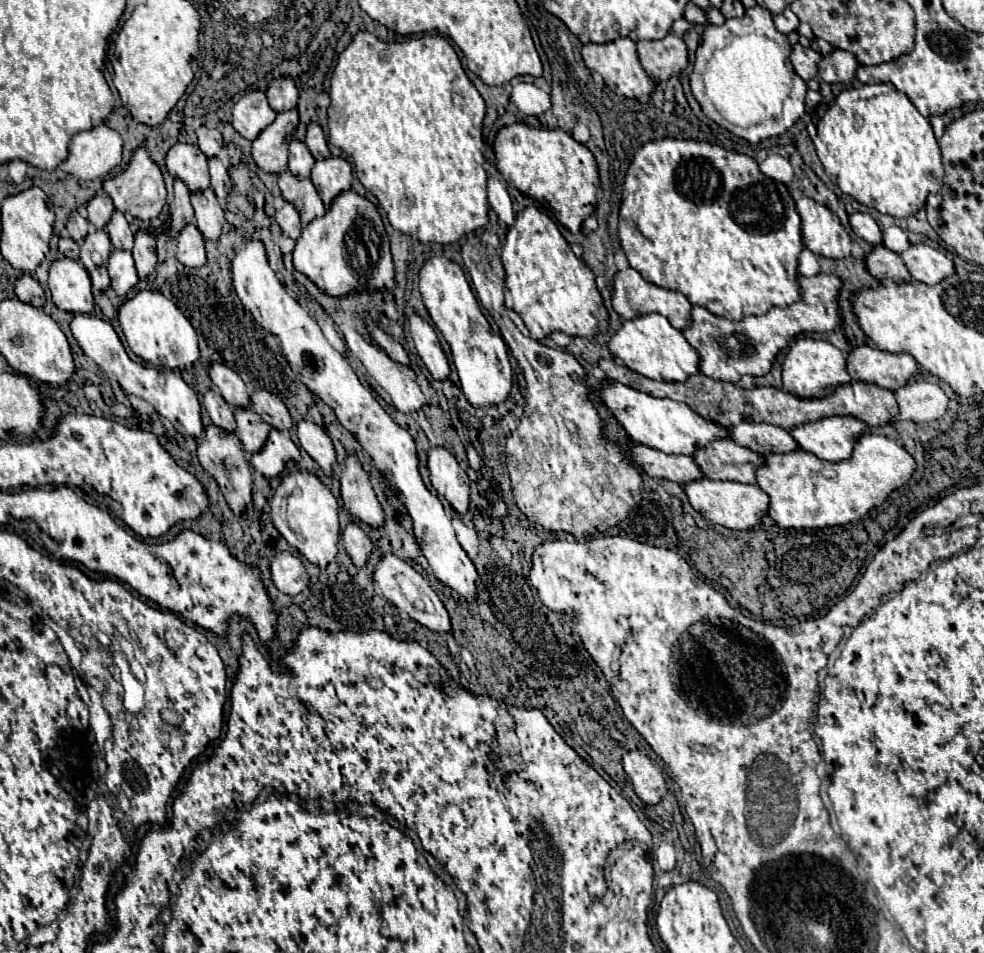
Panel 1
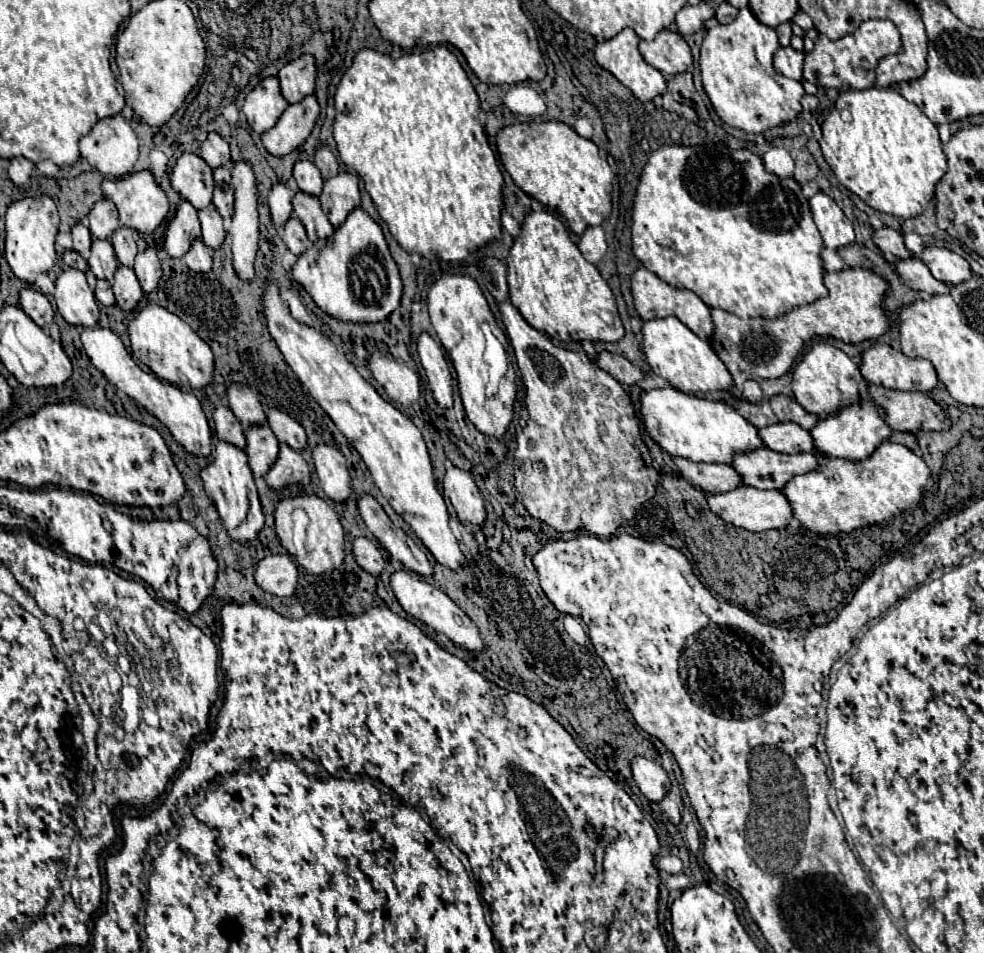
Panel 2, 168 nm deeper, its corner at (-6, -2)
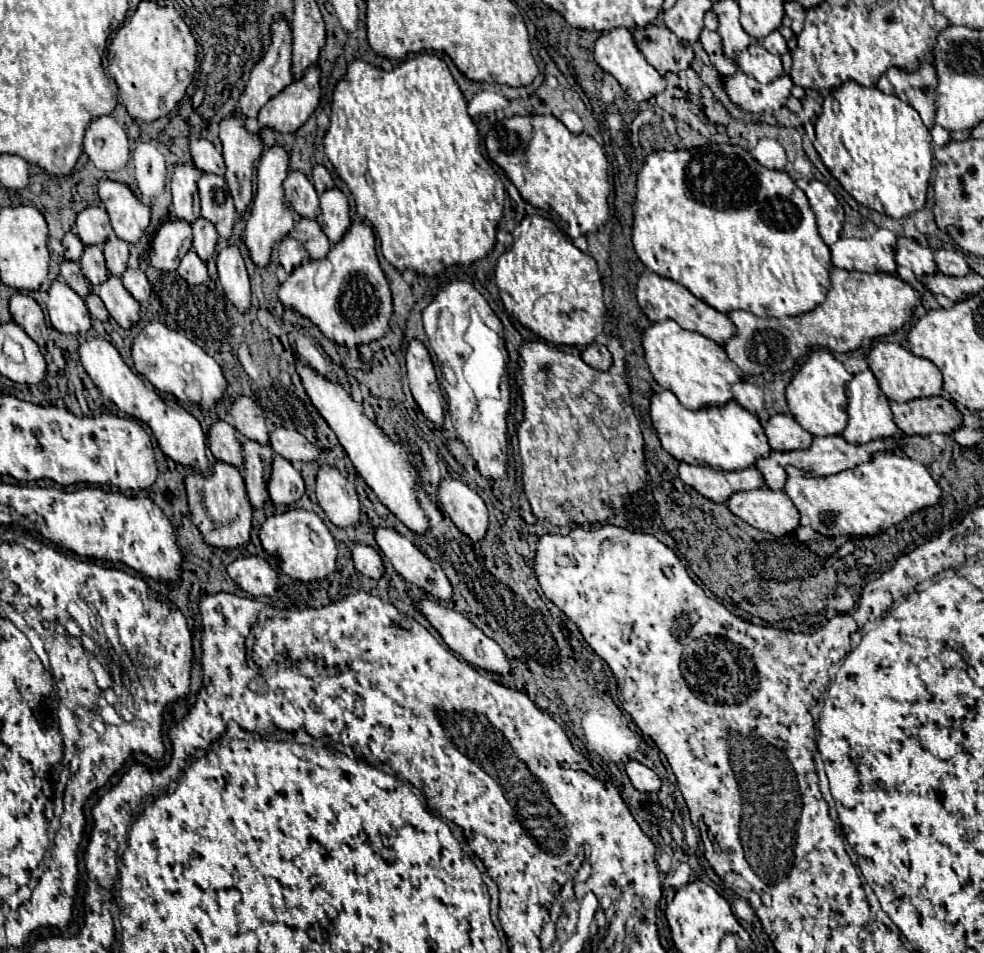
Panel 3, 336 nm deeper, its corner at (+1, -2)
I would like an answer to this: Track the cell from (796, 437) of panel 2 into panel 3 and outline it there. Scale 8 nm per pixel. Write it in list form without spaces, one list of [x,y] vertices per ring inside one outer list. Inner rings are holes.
[[[773,415],[765,427],[769,445],[773,451],[795,451],[809,449],[813,435],[807,433],[791,415]]]

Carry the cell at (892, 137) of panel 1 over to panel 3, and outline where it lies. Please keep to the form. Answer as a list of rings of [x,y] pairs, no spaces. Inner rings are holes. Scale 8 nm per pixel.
[[[847,81],[825,97],[823,111],[815,125],[815,135],[817,138],[813,145],[825,167],[857,203],[893,219],[901,219],[923,209],[933,163],[931,133],[909,103],[903,103],[895,95],[887,95],[877,87],[863,87],[857,81]]]

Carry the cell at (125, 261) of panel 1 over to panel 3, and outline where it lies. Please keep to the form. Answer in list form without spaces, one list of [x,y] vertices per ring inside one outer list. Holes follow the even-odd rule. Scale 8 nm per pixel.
[[[109,277],[99,289],[97,295],[101,297],[101,301],[105,303],[109,315],[117,321],[119,327],[123,329],[131,329],[133,325],[139,323],[139,313],[141,307],[137,301],[133,301],[133,297],[127,293],[127,289],[123,287],[119,277]]]

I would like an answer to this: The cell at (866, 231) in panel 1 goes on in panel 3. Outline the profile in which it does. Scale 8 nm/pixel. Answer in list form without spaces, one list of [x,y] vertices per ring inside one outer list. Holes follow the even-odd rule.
[[[901,237],[901,241],[897,243],[897,263],[901,267],[911,269],[919,279],[923,275],[937,273],[933,249],[923,247],[917,241],[911,241],[911,239],[905,239],[905,237]]]

